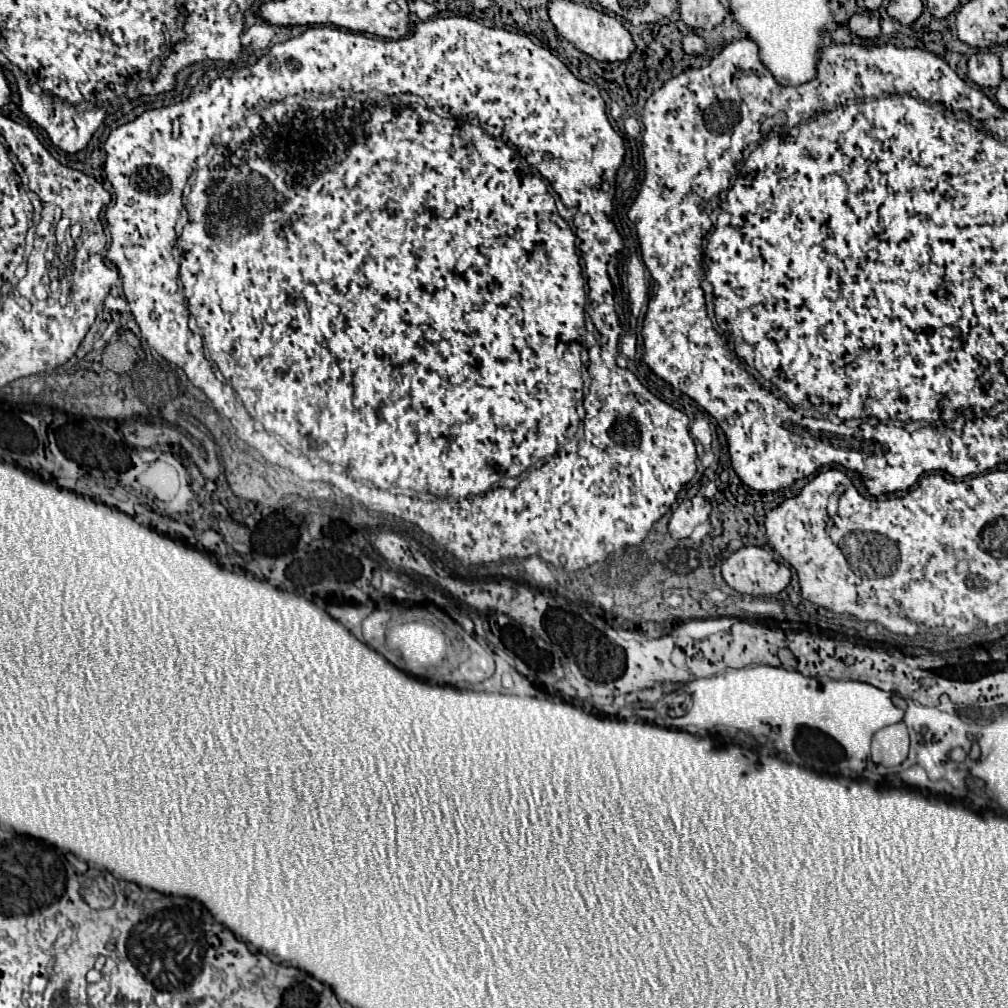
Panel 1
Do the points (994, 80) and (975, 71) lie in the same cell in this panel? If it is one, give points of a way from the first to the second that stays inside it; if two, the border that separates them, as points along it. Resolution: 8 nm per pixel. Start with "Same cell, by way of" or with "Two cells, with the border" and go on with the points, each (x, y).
Same cell, by way of (980, 77)

